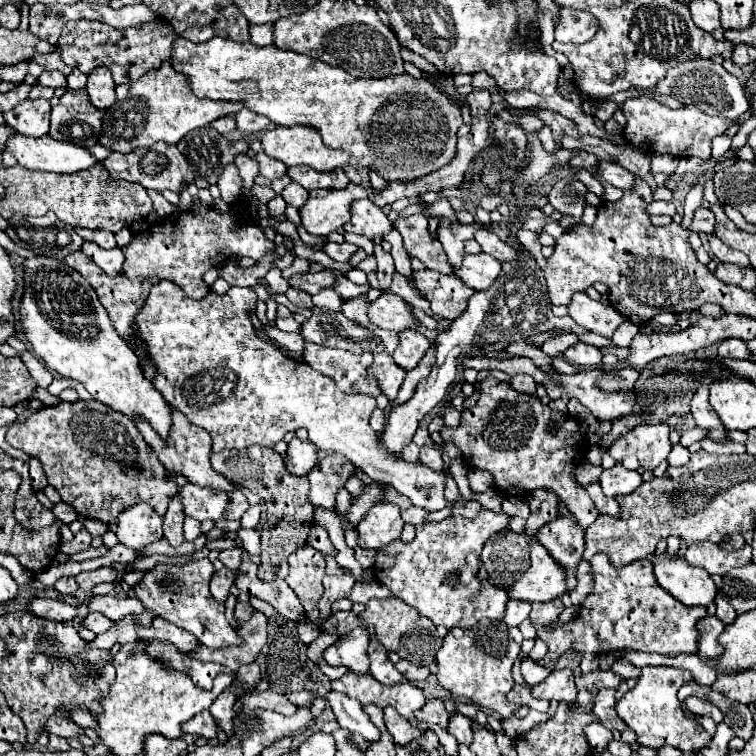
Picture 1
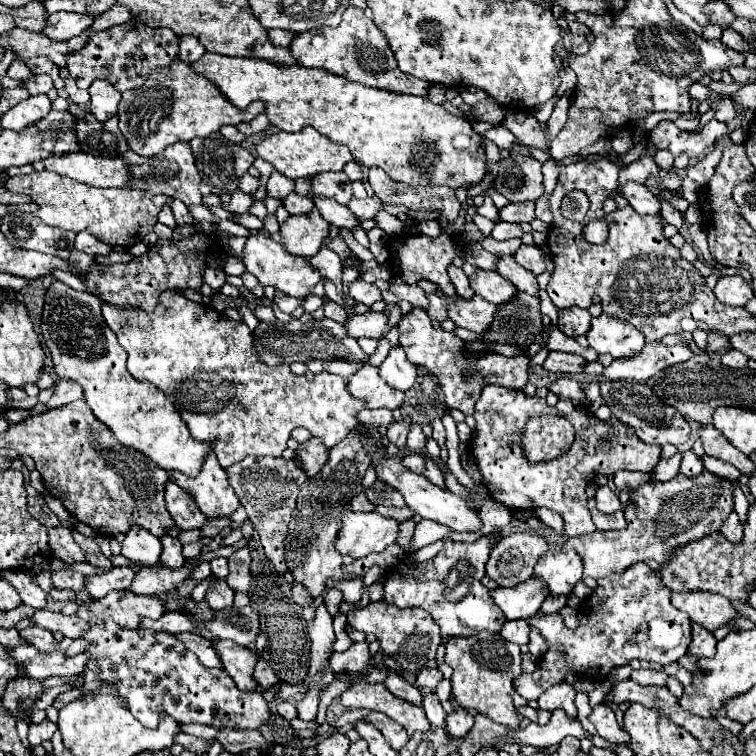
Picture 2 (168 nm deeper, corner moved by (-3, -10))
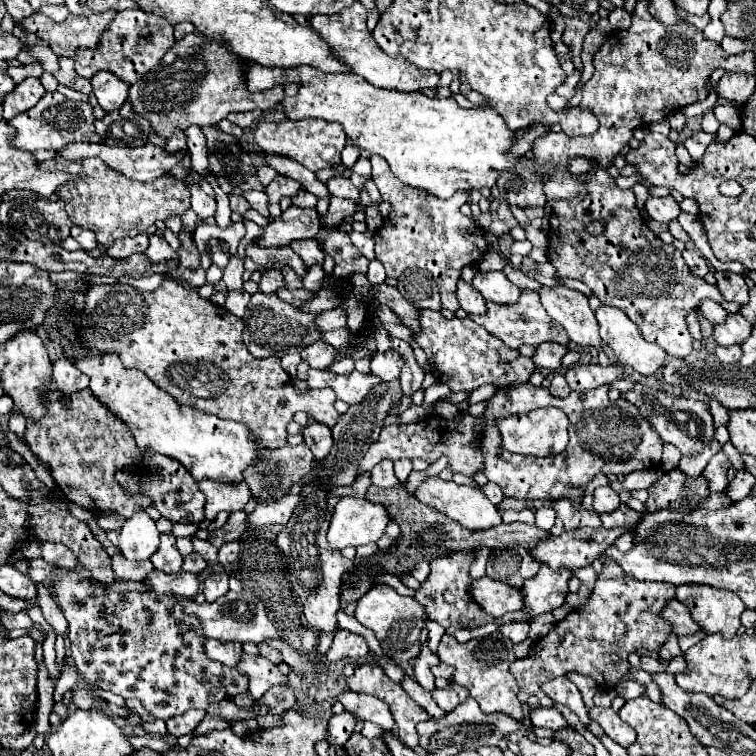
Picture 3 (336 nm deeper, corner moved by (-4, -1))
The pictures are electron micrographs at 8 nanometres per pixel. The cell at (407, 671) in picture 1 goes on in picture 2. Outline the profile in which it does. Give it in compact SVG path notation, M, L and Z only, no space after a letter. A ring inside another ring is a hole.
M423 668L417 672L415 684L417 686L427 686L427 688L435 688L439 684L439 680L443 678L443 674L439 672L439 668Z

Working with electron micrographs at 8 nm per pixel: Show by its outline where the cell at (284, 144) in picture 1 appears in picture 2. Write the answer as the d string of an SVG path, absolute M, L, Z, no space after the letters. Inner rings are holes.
M313 126L289 134L289 132L275 132L271 136L267 136L265 140L259 142L257 146L257 154L269 162L277 172L281 172L283 176L295 180L295 178L305 178L305 176L313 176L313 174L321 174L327 170L333 172L341 172L343 166L353 160L351 152L347 146L337 146L333 142L329 142L323 134L319 134Z

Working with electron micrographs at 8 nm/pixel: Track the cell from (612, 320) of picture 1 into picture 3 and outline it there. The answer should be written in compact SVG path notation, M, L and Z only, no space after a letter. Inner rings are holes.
M600 305L594 313L600 323L602 339L610 341L614 353L622 357L624 365L630 365L642 375L654 375L666 365L666 351L656 343L644 341L638 327L624 313L620 313L620 309Z

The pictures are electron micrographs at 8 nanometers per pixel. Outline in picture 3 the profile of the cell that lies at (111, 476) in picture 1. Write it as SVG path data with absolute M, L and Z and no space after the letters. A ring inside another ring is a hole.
M88 389L72 393L68 409L62 401L50 401L48 413L38 425L34 421L26 423L24 437L32 453L52 467L54 481L72 503L94 513L114 511L126 519L134 511L150 507L148 497L126 497L116 485L114 473L136 459L138 447L126 423L114 417Z

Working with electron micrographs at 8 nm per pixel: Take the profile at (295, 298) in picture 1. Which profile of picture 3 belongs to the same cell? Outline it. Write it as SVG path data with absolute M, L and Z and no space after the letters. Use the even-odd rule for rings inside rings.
M278 269L264 271L258 285L260 285L260 291L264 293L276 293L282 287L282 273Z

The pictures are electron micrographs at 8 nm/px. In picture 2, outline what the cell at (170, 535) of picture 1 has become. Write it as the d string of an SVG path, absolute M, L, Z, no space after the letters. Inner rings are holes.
M161 538L161 544L163 544L163 552L161 552L161 564L167 566L167 568L181 568L185 564L185 558L181 554L181 542L179 538Z

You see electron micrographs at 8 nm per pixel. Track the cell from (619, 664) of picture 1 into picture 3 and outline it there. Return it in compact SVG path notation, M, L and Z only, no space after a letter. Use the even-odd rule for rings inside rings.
M642 657L642 669L648 671L648 673L660 673L660 671L666 671L666 665L668 661L664 659L652 659L652 657Z

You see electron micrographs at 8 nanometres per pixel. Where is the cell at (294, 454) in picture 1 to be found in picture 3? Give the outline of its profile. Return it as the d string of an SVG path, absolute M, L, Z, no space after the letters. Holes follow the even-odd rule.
M312 423L304 429L304 443L310 447L316 459L322 459L328 455L332 447L332 431L324 423Z

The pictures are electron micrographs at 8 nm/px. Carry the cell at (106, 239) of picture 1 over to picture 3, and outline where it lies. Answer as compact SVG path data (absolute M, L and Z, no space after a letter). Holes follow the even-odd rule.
M74 225L74 227L70 229L70 235L80 243L82 249L96 249L96 239L94 239L94 233L92 233L92 231Z

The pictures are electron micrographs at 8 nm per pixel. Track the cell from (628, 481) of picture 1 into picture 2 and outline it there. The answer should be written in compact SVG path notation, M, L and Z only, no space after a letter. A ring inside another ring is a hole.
M601 486L601 488L597 490L597 494L595 494L595 500L597 500L597 508L599 508L601 512L611 514L611 512L621 510L619 496L617 496L609 486Z

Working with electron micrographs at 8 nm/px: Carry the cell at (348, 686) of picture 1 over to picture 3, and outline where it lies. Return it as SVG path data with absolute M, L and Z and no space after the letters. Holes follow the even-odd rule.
M370 663L356 667L354 675L350 675L346 681L350 691L370 693L380 701L384 701L390 707L392 717L396 721L398 739L410 749L418 747L416 725L420 721L426 721L428 713L404 693L402 685L394 683L380 665L370 665Z

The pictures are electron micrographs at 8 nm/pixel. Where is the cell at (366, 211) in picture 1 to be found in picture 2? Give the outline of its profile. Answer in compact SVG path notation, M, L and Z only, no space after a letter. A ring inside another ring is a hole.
M313 198L313 202L321 210L321 216L325 216L333 226L347 228L347 230L361 226L361 220L347 206L333 202L333 198Z

